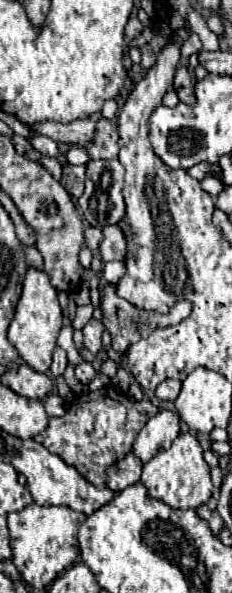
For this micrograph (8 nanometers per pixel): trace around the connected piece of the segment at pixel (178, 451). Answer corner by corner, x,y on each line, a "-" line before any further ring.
190,432
178,434
168,450
158,452
150,462
146,462
142,468
142,484
148,488
148,494
152,498
158,498
172,508
186,510
208,502
212,496
210,466
202,458
202,446
198,444
196,436

